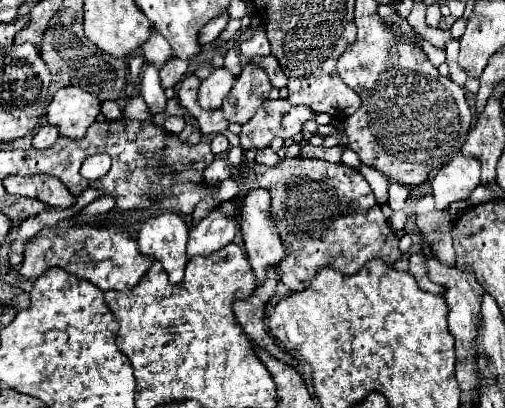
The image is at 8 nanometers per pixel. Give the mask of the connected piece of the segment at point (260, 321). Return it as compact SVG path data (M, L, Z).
M268 268L268 280L264 282L264 286L258 286L250 298L234 302L236 322L242 326L244 334L256 346L266 350L276 360L286 362L288 366L296 366L294 358L290 354L286 354L286 350L278 348L274 338L270 338L264 328L264 308L274 294L276 294L276 272L274 272L274 268Z

